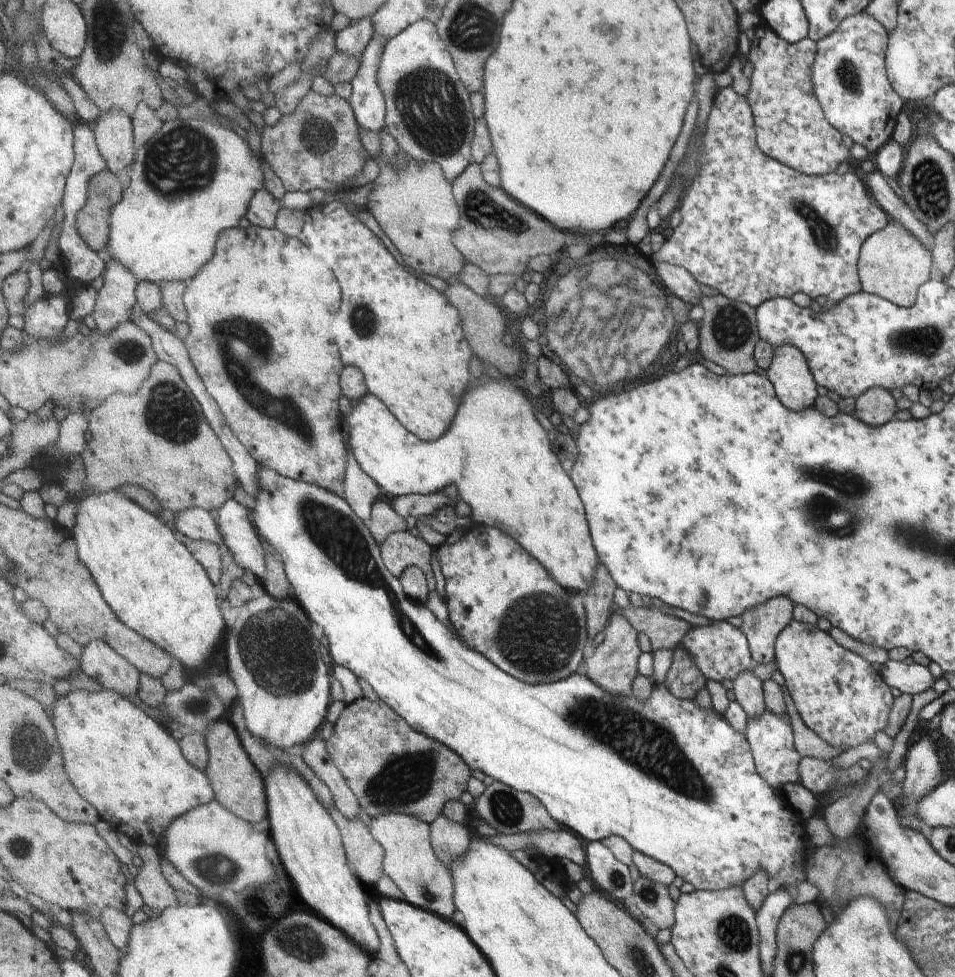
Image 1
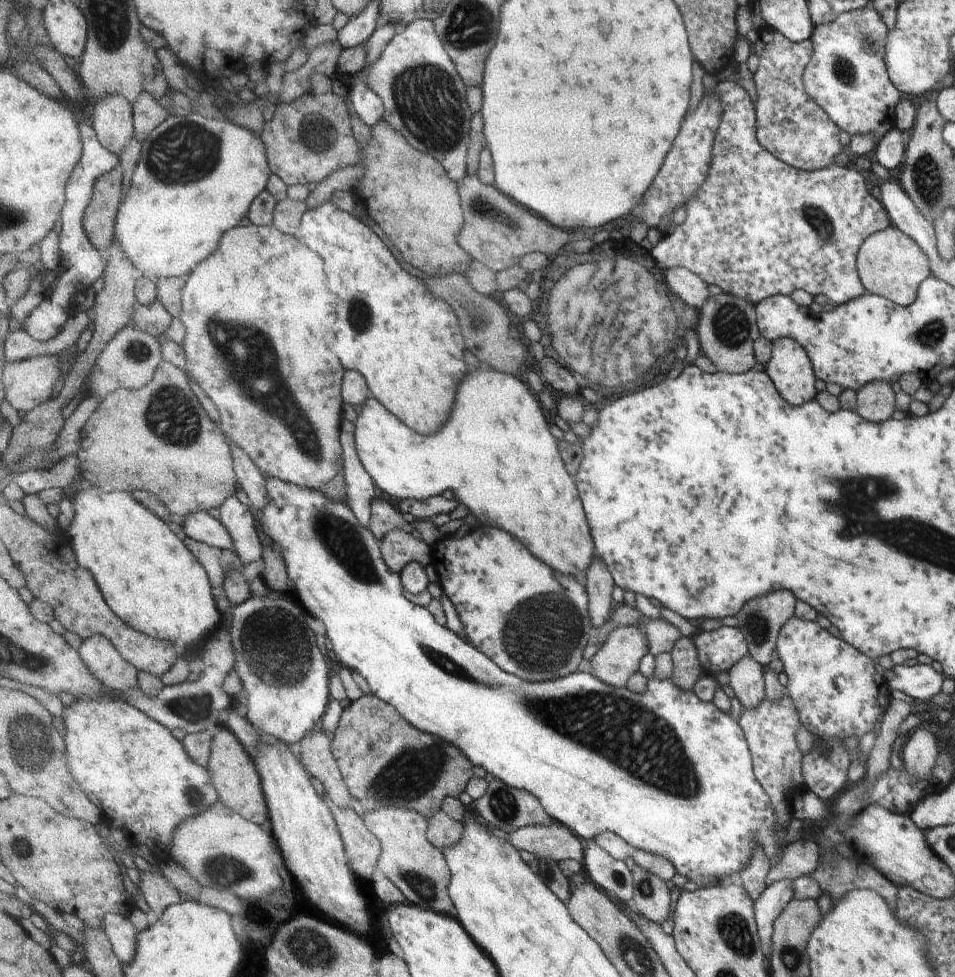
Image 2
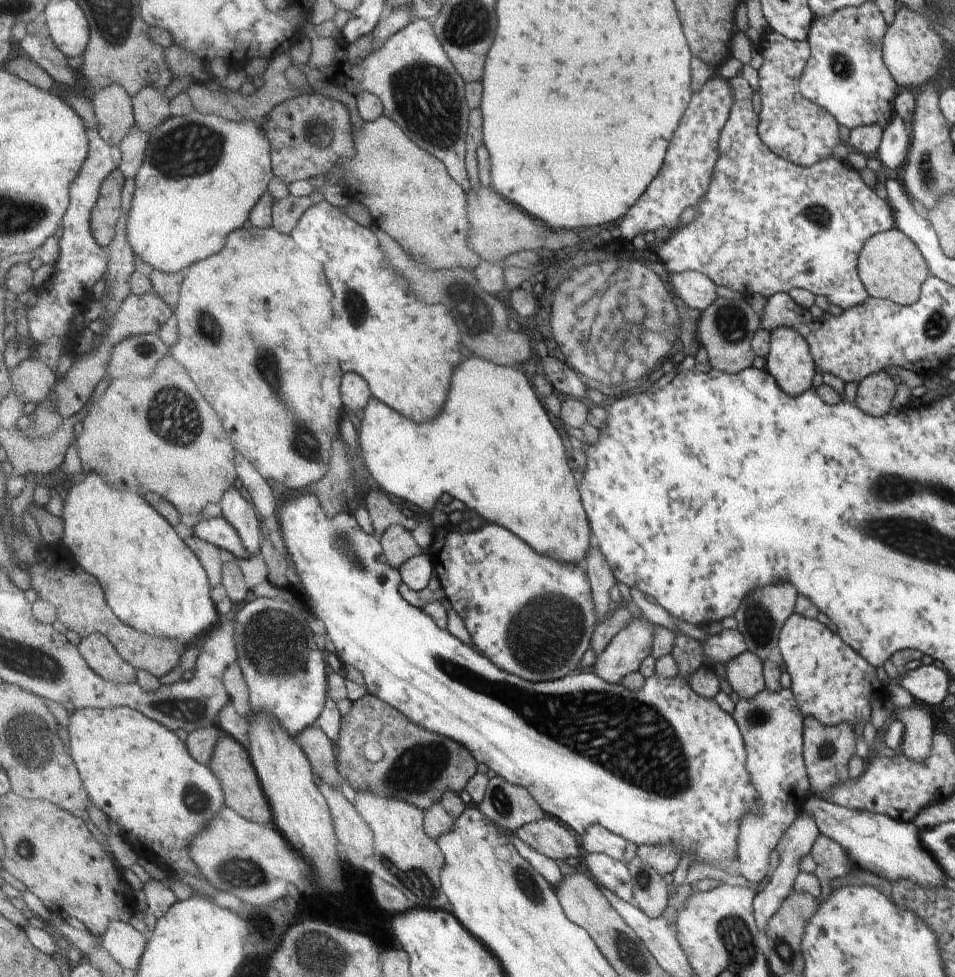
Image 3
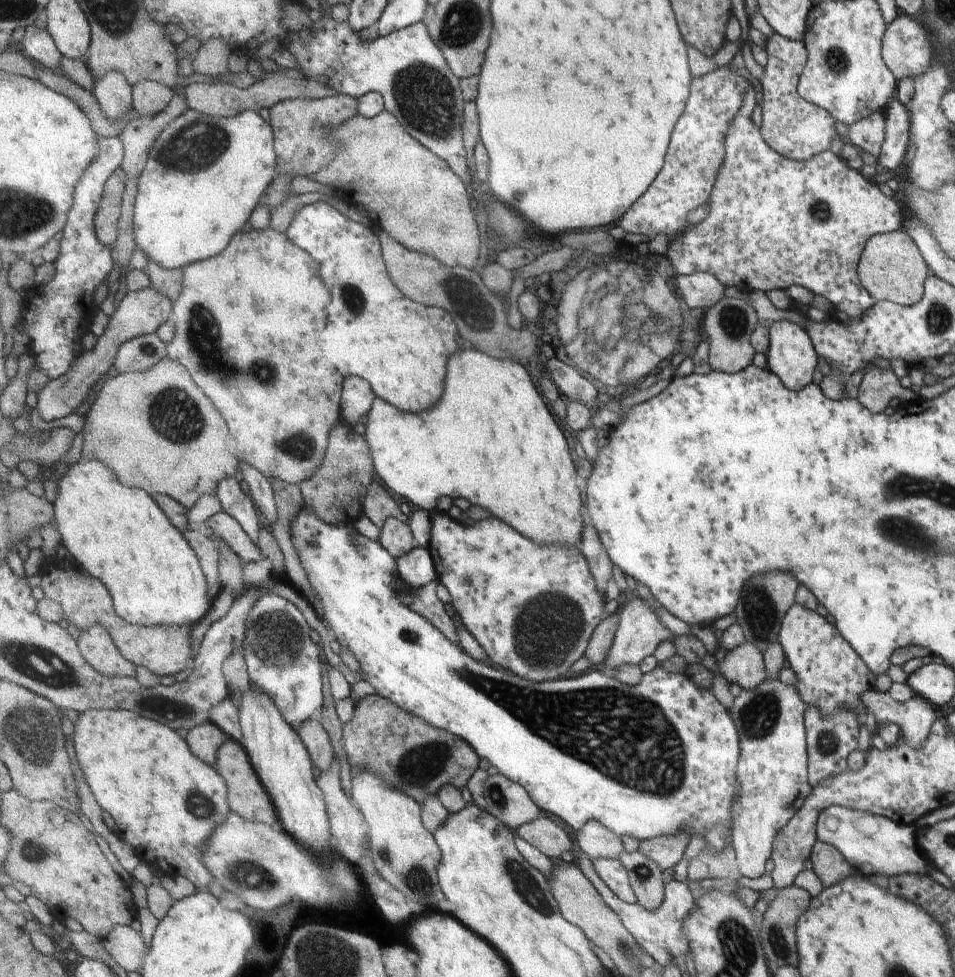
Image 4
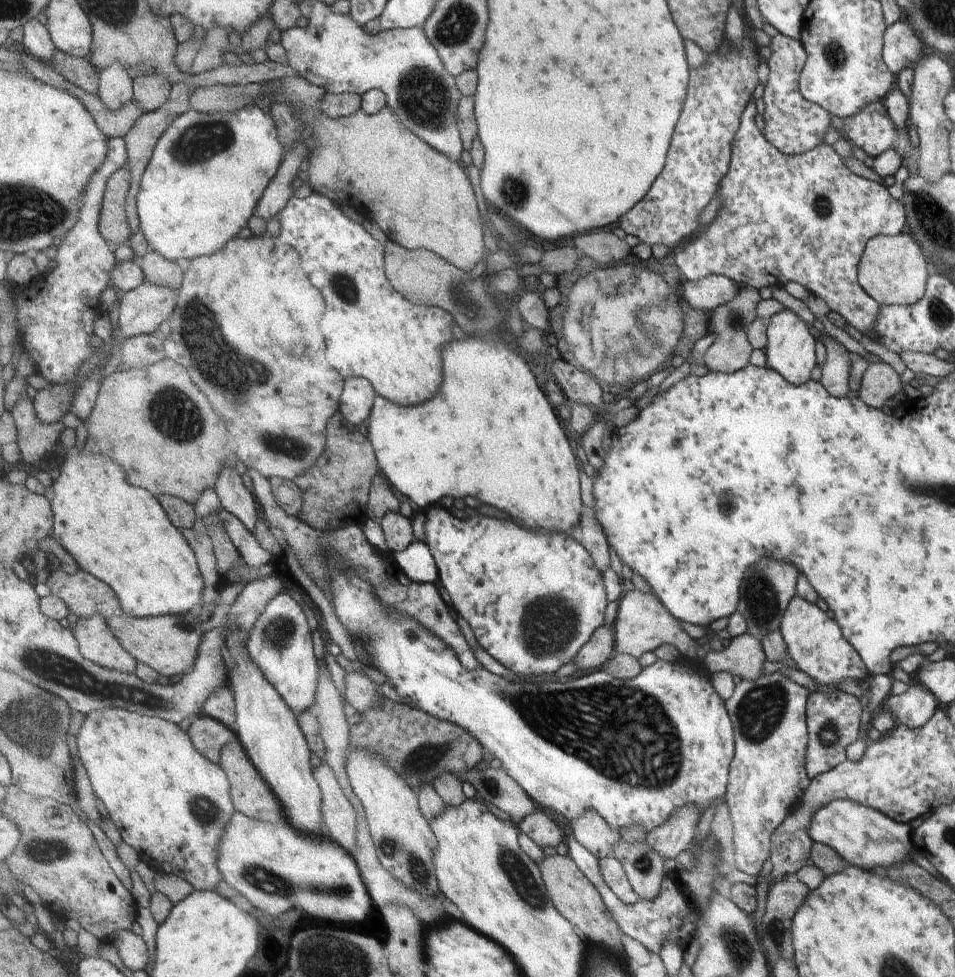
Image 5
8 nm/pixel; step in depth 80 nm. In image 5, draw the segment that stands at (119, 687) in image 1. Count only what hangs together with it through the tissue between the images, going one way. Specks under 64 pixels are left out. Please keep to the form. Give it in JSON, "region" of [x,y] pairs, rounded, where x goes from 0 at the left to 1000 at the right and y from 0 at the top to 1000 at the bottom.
{"region":[[[108,629],[83,634],[76,646],[91,676],[119,687],[141,691],[145,676],[125,657]]]}

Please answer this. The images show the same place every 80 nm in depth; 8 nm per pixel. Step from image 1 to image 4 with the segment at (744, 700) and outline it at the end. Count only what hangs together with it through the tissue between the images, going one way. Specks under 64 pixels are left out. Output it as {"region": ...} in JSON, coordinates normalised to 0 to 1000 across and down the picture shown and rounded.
{"region":[[[781,655],[772,664],[761,666],[752,687],[764,700],[772,700],[776,707],[787,707],[802,695],[798,669]]]}

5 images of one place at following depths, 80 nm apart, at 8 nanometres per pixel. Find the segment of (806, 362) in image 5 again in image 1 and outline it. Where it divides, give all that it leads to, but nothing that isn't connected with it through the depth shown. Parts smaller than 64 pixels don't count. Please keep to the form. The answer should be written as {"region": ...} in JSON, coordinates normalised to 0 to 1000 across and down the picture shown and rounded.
{"region":[[[818,353],[810,356],[801,383],[810,396],[810,403],[824,420],[837,422],[850,417],[855,394],[841,363],[832,355]]]}

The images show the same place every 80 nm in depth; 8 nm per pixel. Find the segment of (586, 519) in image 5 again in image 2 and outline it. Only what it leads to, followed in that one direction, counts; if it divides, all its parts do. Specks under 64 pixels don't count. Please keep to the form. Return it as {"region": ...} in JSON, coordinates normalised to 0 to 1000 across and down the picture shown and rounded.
{"region":[[[624,569],[618,582],[613,588],[617,626],[621,643],[627,645],[640,632],[642,626],[642,602],[645,596],[636,576]]]}

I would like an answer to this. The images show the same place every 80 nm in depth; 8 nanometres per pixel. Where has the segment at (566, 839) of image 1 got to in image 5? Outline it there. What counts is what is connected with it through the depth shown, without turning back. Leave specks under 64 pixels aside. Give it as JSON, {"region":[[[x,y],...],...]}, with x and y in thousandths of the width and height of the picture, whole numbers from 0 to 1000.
{"region":[[[566,828],[545,841],[543,849],[565,868],[583,868],[585,864],[593,862],[590,849],[585,847],[585,843],[579,841]]]}

